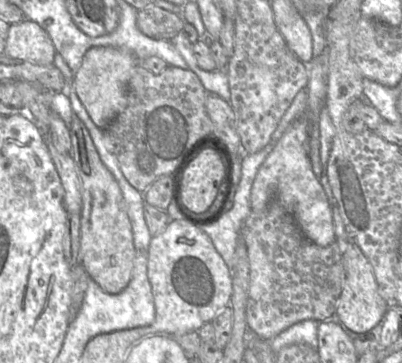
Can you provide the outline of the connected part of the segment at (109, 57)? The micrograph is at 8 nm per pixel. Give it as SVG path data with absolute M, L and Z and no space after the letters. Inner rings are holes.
M97 46L88 49L85 53L82 64L74 76L74 88L90 118L101 130L105 130L117 115L126 108L127 85L134 67L140 63L132 52L115 47Z

